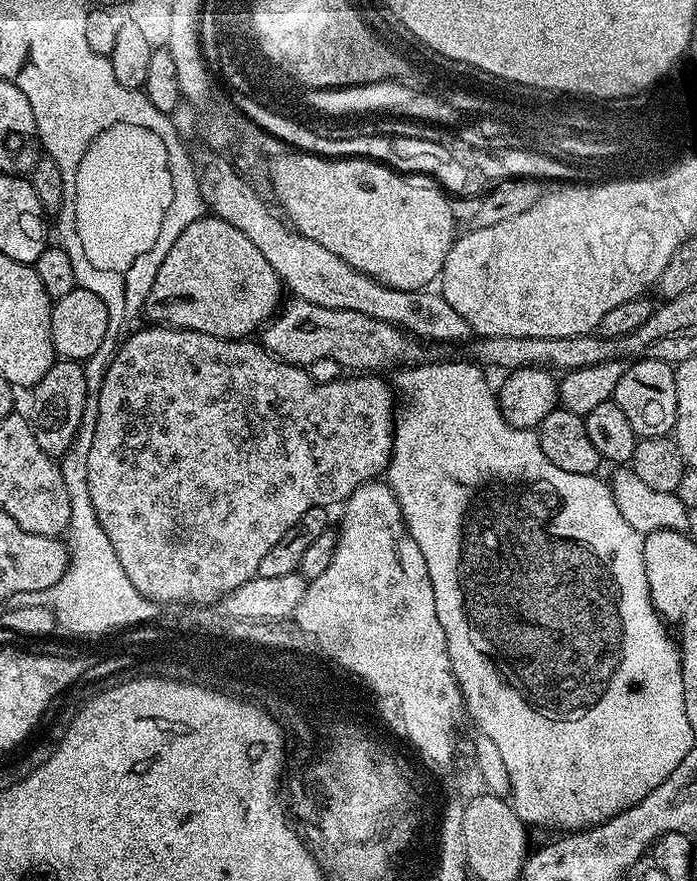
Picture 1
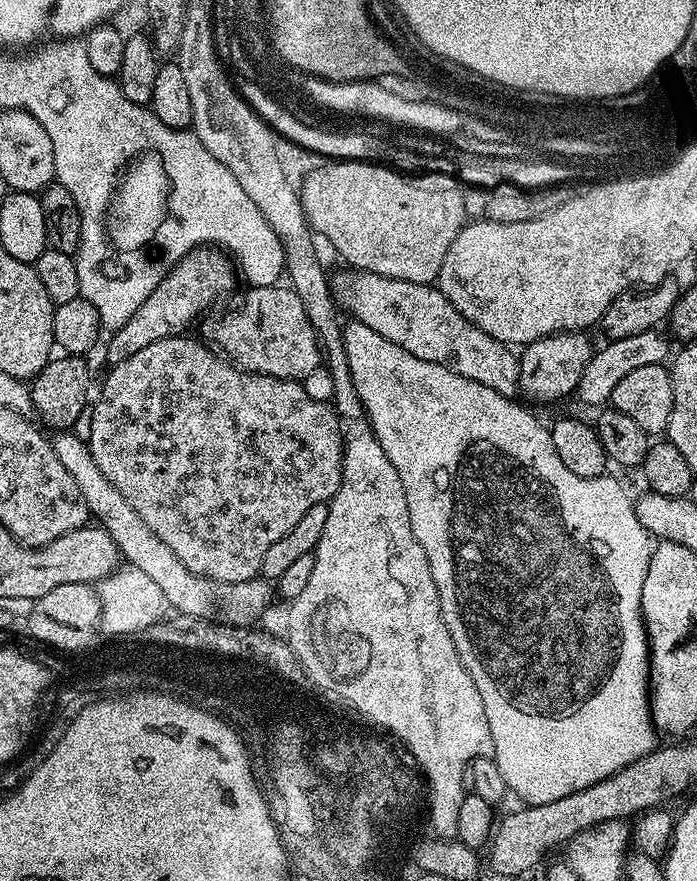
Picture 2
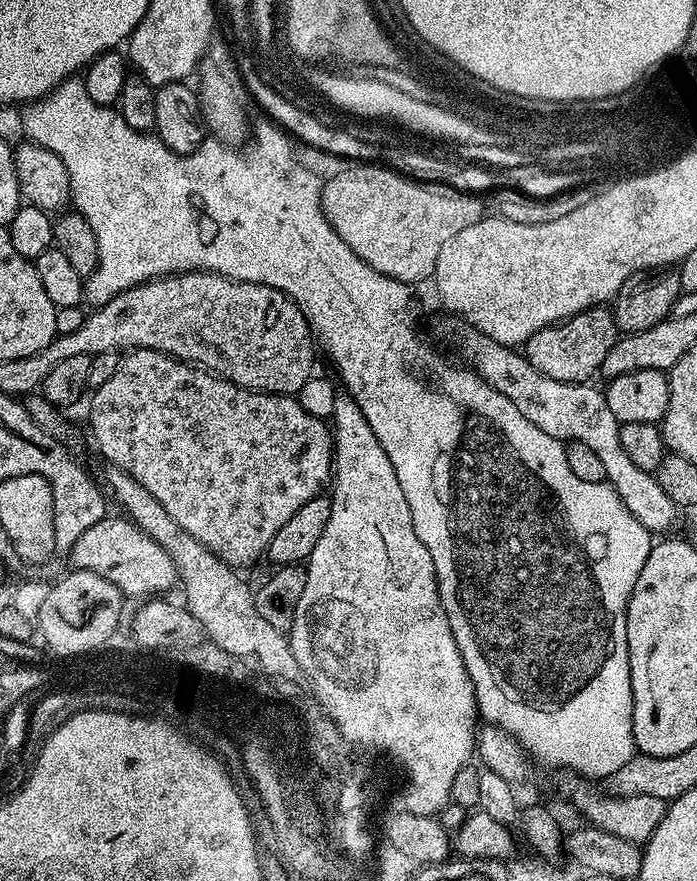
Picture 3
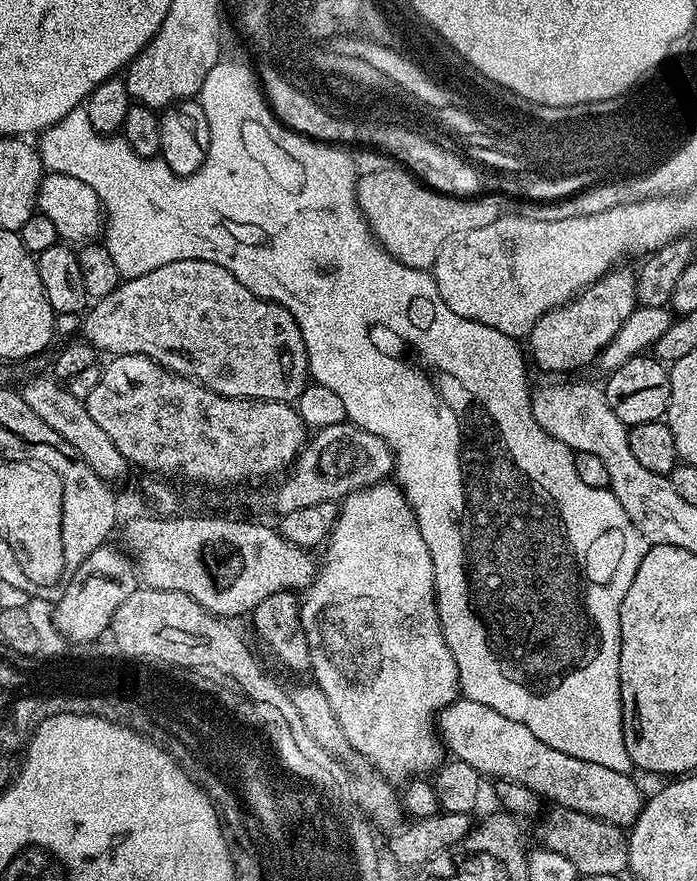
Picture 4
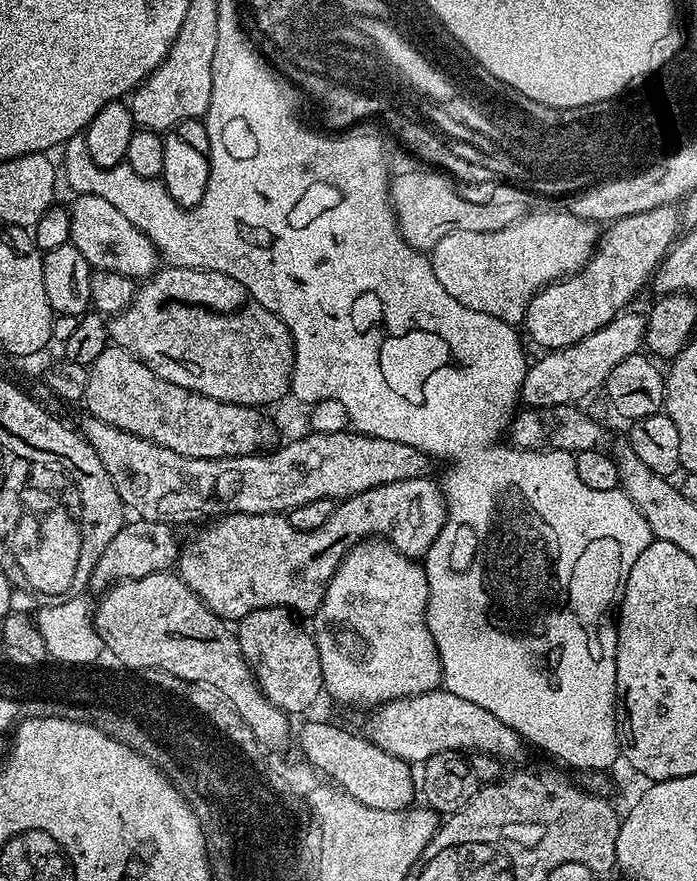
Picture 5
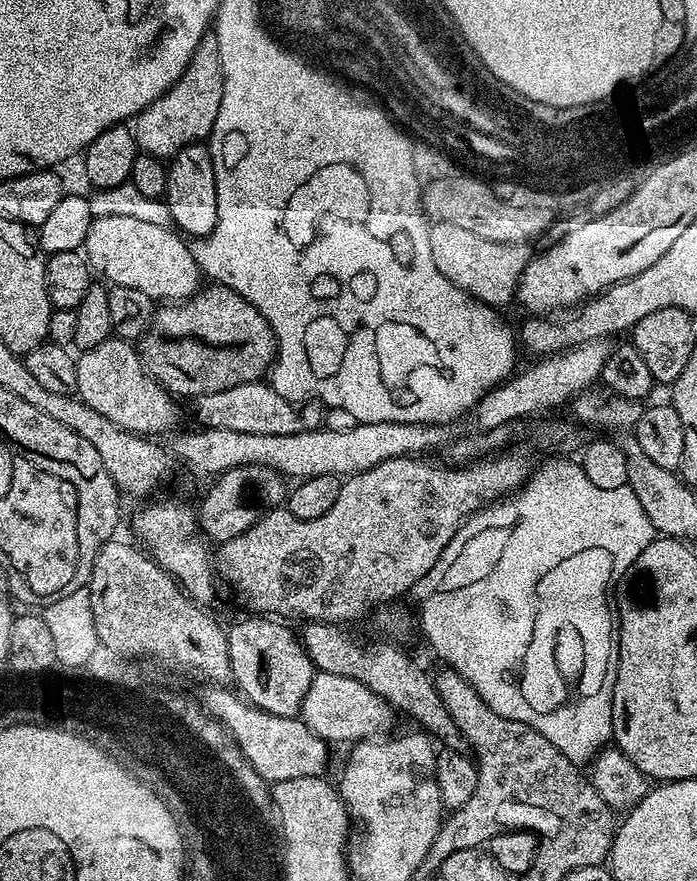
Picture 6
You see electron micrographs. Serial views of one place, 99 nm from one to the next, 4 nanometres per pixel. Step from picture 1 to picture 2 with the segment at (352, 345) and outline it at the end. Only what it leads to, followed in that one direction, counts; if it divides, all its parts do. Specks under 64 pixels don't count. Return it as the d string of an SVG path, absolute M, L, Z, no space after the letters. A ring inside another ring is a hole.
M276 284L249 287L249 292L233 308L205 315L199 335L203 343L245 372L303 382L310 370L321 367L322 349L310 318L306 318L306 310L302 310L298 294L291 287L280 287Z

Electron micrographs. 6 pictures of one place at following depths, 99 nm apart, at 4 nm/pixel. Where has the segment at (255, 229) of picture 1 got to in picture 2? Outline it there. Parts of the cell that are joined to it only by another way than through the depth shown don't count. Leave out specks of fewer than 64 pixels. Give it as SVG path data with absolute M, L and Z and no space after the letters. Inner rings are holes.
M344 270L340 277L334 280L334 295L339 307L349 313L351 319L362 322L374 330L374 334L382 334L394 346L402 346L414 358L422 358L422 362L434 362L438 366L446 366L446 370L462 374L462 378L470 378L490 390L498 390L498 394L515 397L520 383L520 362L517 353L511 347L486 334L474 322L470 322L460 313L443 294L439 287L432 284L406 282L398 278L390 278L373 272L359 270Z

